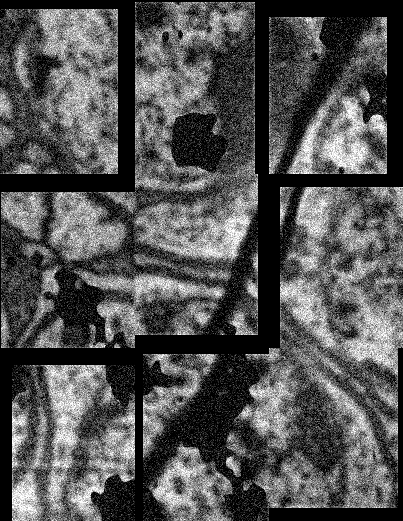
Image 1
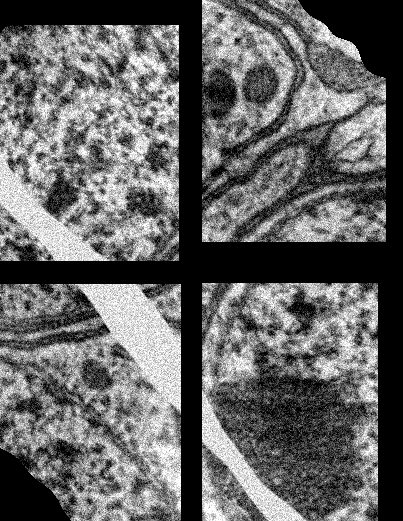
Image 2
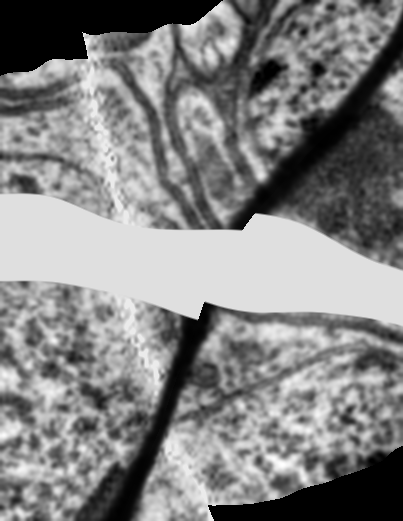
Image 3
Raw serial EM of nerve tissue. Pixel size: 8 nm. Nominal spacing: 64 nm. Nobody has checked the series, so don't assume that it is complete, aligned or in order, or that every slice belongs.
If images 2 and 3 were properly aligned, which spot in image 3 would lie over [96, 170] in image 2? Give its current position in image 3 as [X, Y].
[91, 367]

